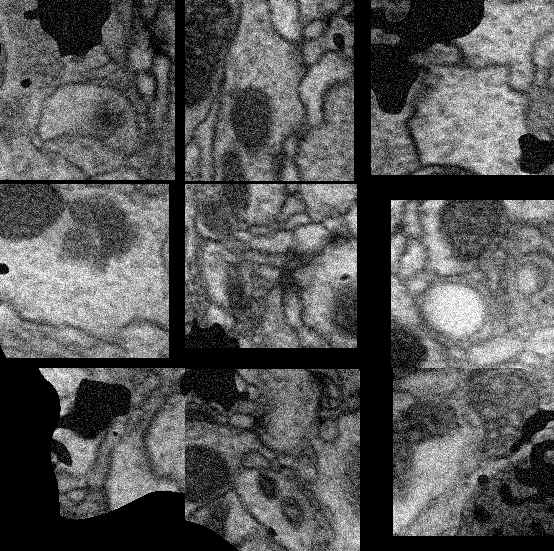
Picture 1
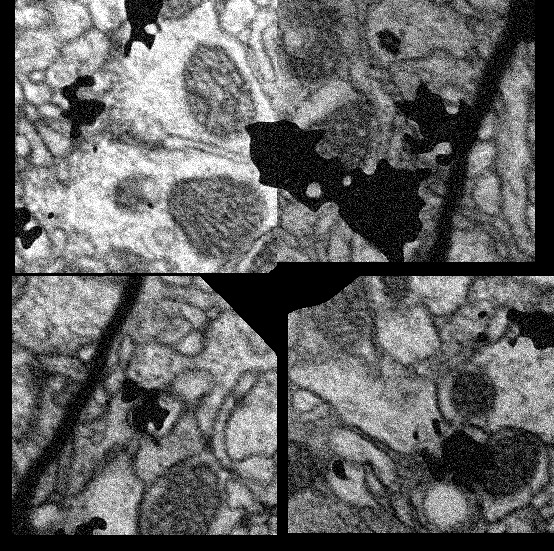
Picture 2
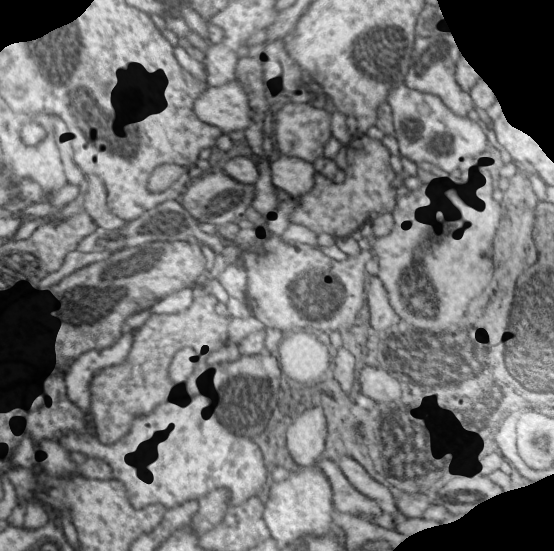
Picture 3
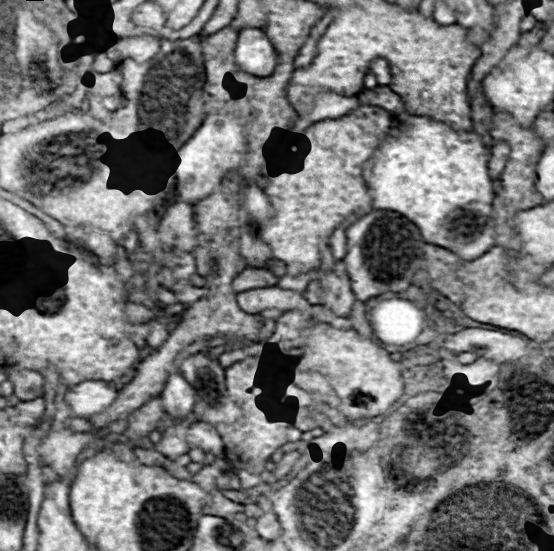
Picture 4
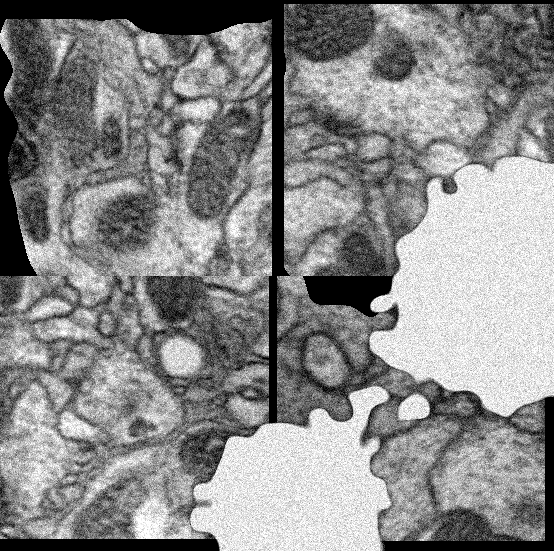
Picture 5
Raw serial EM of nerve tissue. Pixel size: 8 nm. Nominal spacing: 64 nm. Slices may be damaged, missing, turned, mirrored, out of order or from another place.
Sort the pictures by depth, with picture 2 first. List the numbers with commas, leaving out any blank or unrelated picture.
2, 4, 5, 1, 3

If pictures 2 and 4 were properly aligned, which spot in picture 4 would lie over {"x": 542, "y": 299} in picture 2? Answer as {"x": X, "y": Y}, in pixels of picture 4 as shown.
{"x": 488, "y": 111}

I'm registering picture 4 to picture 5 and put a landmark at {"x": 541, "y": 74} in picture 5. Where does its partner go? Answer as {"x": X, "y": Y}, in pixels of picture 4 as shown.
{"x": 194, "y": 312}

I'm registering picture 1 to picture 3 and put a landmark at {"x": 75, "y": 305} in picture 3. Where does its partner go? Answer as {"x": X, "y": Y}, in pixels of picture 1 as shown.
{"x": 250, "y": 107}

